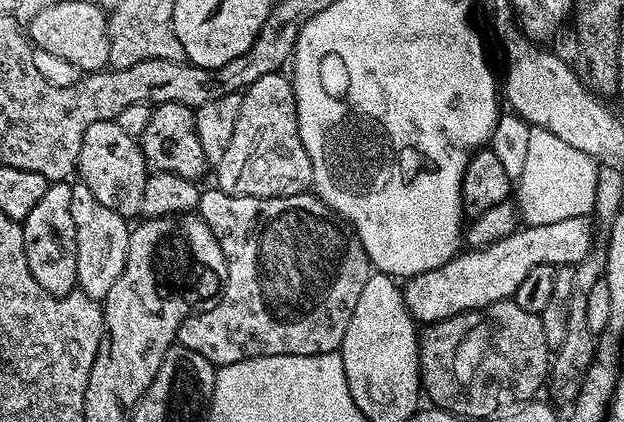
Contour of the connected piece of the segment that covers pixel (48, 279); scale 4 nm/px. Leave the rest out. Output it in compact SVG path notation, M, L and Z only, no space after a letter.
M57 181L48 184L45 195L33 211L29 211L27 218L22 221L23 242L25 243L25 259L29 263L29 271L45 291L54 297L66 297L77 289L77 231L73 227L73 215L69 211L69 199L71 198L71 185L67 181Z

